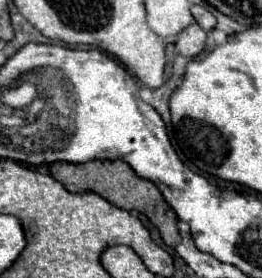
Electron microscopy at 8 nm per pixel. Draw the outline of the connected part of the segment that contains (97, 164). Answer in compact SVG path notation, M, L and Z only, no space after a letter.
M93 159L87 163L51 163L51 177L57 179L59 183L65 185L67 191L71 193L83 193L83 191L93 191L99 193L103 199L107 199L111 205L121 207L121 209L137 209L141 213L145 213L147 217L153 219L153 223L157 225L157 229L163 235L163 241L171 247L175 247L181 237L179 237L179 229L177 229L177 215L175 211L165 203L161 191L157 189L157 185L149 179L137 177L137 173L123 161L123 159L115 159L115 161L103 161L103 159Z

